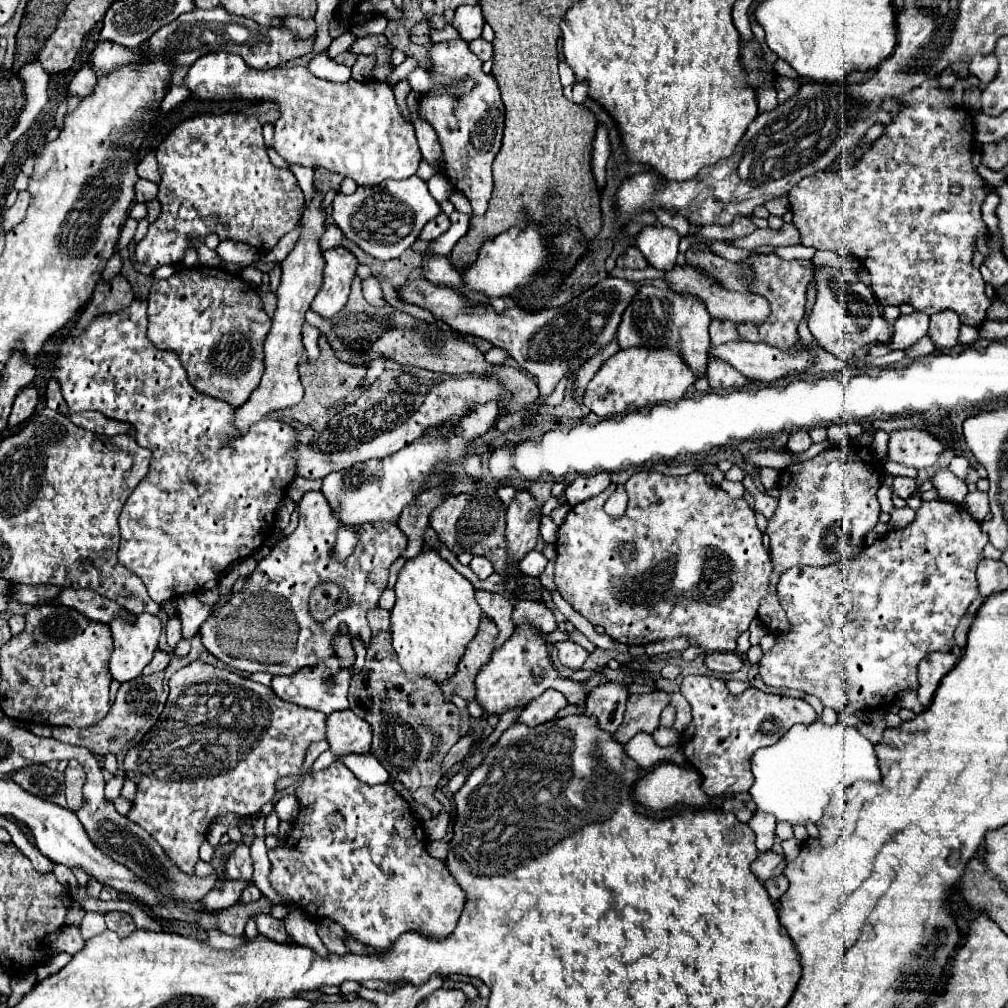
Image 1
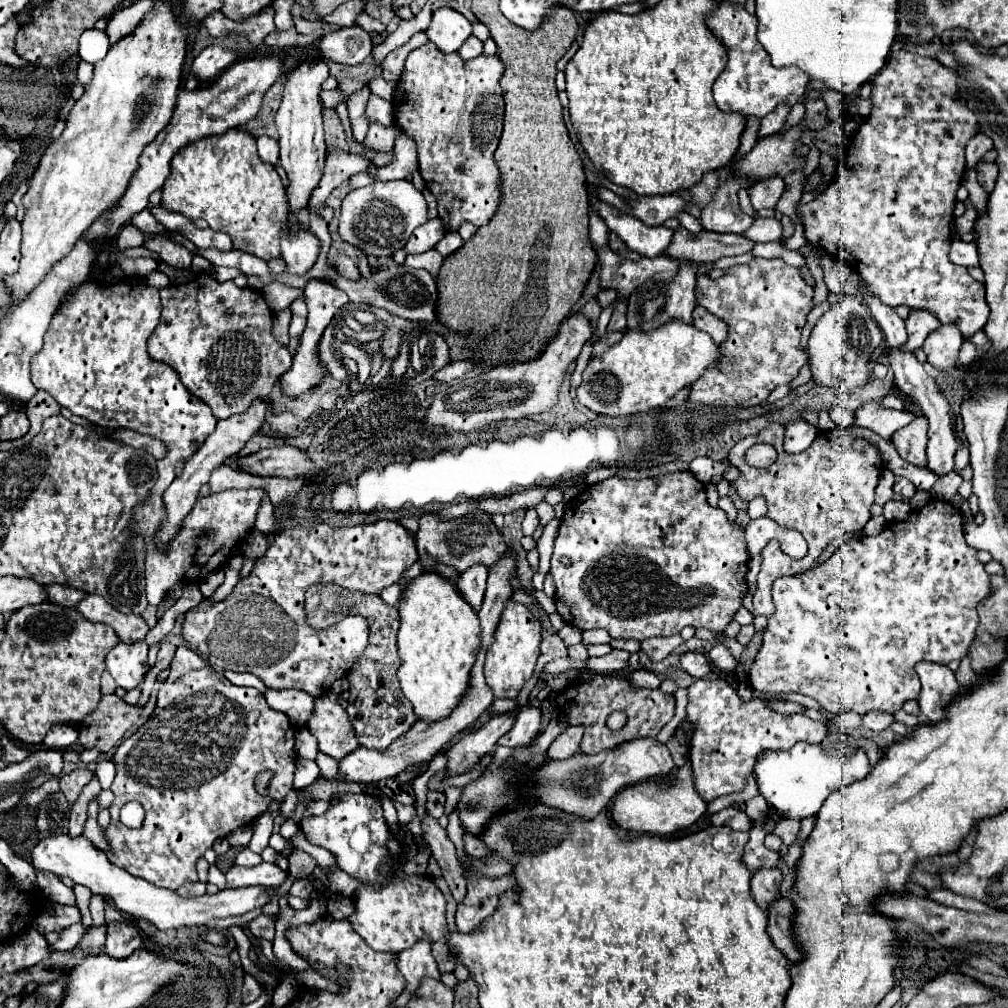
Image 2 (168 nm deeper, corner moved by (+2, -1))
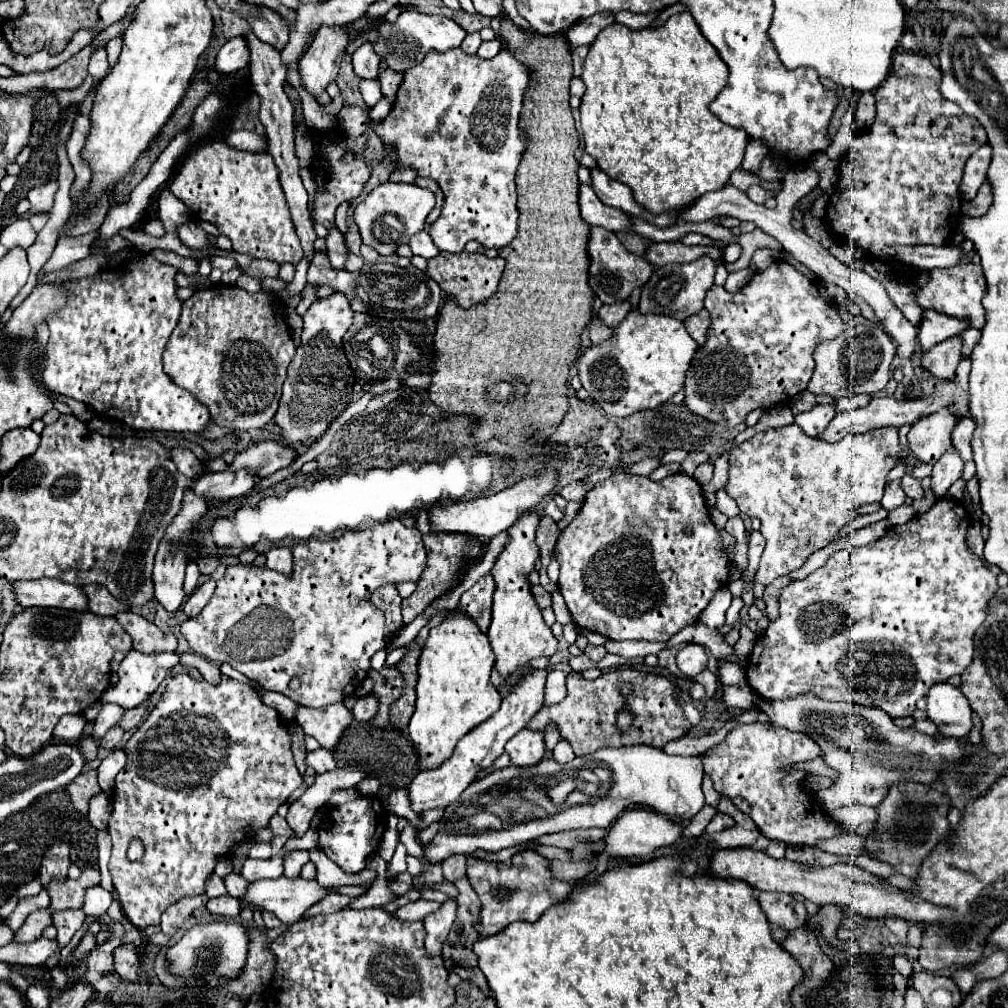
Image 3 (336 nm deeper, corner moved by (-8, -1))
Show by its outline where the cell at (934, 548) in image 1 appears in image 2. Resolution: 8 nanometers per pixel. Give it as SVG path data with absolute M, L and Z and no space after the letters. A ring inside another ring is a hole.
M930 500L924 508L914 510L908 516L908 520L890 522L876 536L862 536L860 540L844 542L826 562L812 568L810 572L796 574L796 576L780 576L778 580L774 580L772 598L774 598L776 612L768 618L768 628L764 630L762 648L756 654L756 660L748 674L750 684L754 690L772 692L772 694L800 692L804 696L816 698L824 706L824 710L828 710L832 714L838 714L842 710L854 710L858 714L864 714L868 710L882 710L882 712L892 714L892 712L900 710L906 700L916 698L920 694L920 680L918 680L918 674L914 672L916 662L928 660L928 662L948 664L950 660L960 660L968 652L968 648L974 640L974 634L976 634L976 626L978 626L976 606L988 592L990 592L990 576L984 570L984 564L978 560L978 550L970 548L964 540L962 514L950 502Z

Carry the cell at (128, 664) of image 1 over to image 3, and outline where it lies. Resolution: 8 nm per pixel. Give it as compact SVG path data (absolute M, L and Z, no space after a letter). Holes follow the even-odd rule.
M130 650L118 668L118 684L114 690L106 690L102 700L114 702L124 710L132 710L146 702L150 694L154 694L166 674L180 664L178 654L156 654L144 656L142 652Z

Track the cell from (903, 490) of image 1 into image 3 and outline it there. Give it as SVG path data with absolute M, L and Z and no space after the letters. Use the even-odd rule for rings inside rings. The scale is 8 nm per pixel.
M906 474L906 476L902 478L902 490L904 490L906 496L910 496L912 500L920 500L920 498L924 496L924 490L922 490L922 486L920 486L920 480L916 480L916 478L910 476L910 474Z

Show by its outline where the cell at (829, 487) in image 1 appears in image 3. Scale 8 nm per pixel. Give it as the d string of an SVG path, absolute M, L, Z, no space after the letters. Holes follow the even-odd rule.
M788 424L782 428L768 428L764 432L754 434L752 438L744 440L742 444L730 450L730 468L728 468L728 482L724 486L726 494L736 500L742 514L756 516L762 520L762 536L766 538L766 550L760 560L760 568L756 572L756 582L768 586L774 578L790 574L792 570L800 568L806 558L828 544L838 530L852 520L852 510L868 504L880 502L886 476L898 464L904 466L920 466L922 462L916 460L912 452L900 446L898 428L876 428L864 434L848 434L836 444L828 444L810 436L804 436L796 424Z

